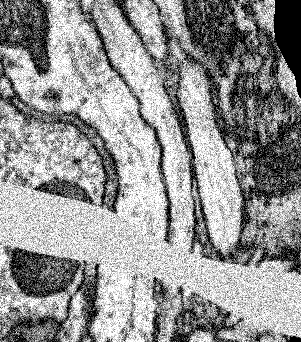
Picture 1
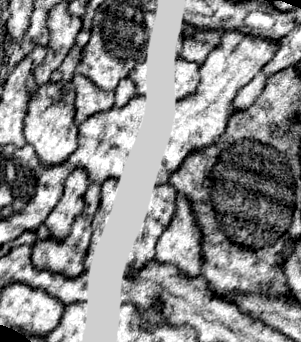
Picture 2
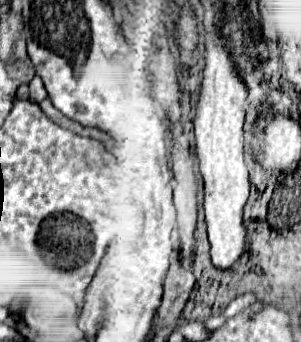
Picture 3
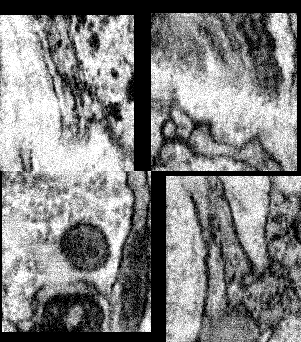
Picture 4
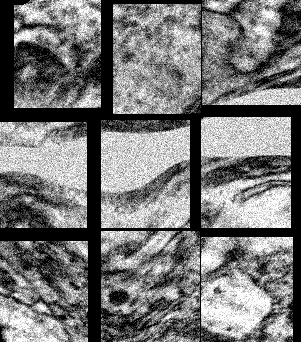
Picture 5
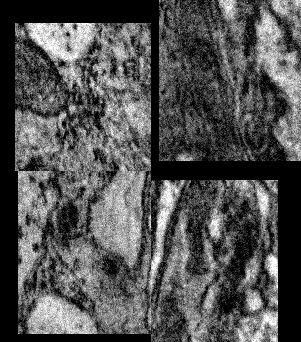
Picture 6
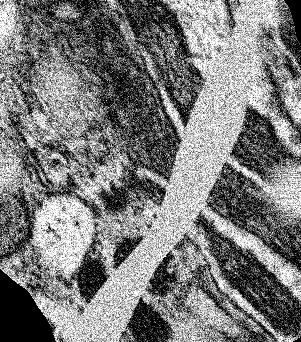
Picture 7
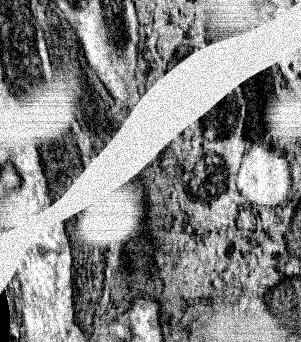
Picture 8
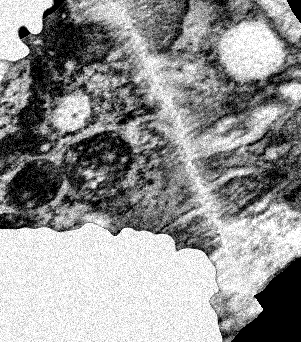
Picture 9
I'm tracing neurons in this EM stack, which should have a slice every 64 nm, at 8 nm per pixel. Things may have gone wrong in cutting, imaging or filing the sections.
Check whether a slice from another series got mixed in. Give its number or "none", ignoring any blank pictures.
2

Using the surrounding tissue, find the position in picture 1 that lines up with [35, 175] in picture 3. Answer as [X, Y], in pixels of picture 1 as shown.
[18, 159]

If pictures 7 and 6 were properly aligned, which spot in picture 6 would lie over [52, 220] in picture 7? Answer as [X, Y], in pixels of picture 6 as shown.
[65, 42]

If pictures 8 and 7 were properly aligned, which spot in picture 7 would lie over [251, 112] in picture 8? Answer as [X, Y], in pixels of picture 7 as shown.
[104, 272]

